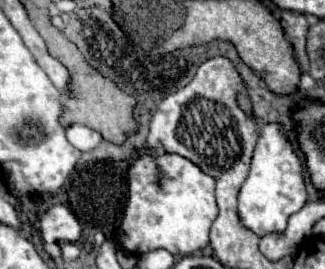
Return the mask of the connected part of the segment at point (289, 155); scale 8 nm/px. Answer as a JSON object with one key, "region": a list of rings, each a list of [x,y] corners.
{"region":[[[265,124],[259,132],[251,170],[239,192],[239,216],[243,226],[253,228],[257,236],[283,232],[291,214],[299,212],[307,202],[307,188],[303,178],[303,162],[293,150],[281,124]]]}

